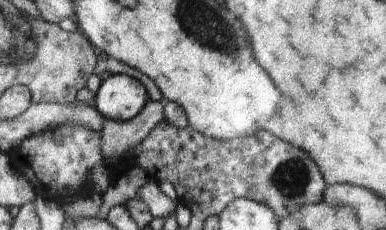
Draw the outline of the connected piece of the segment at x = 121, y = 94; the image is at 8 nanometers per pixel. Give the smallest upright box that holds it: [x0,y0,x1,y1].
[91,74,148,121]

